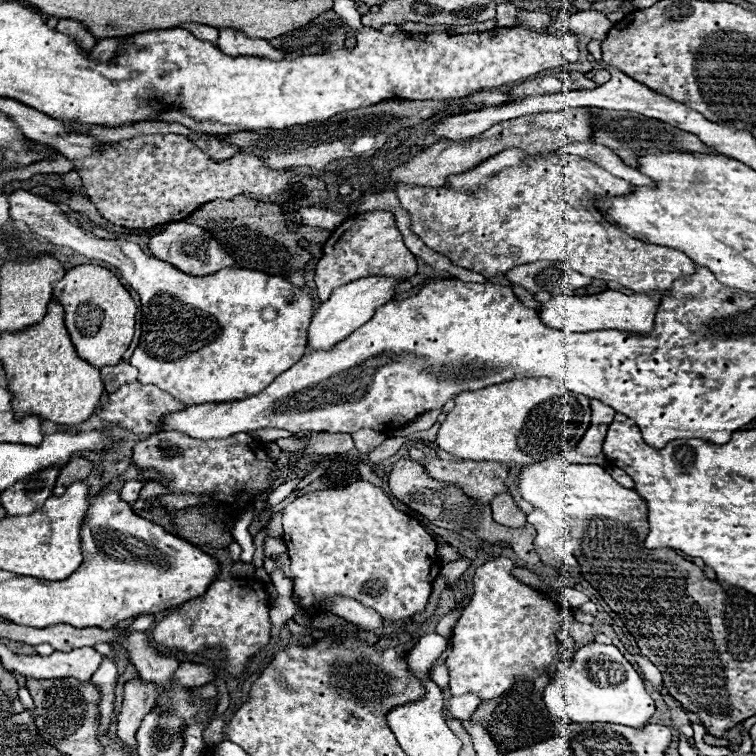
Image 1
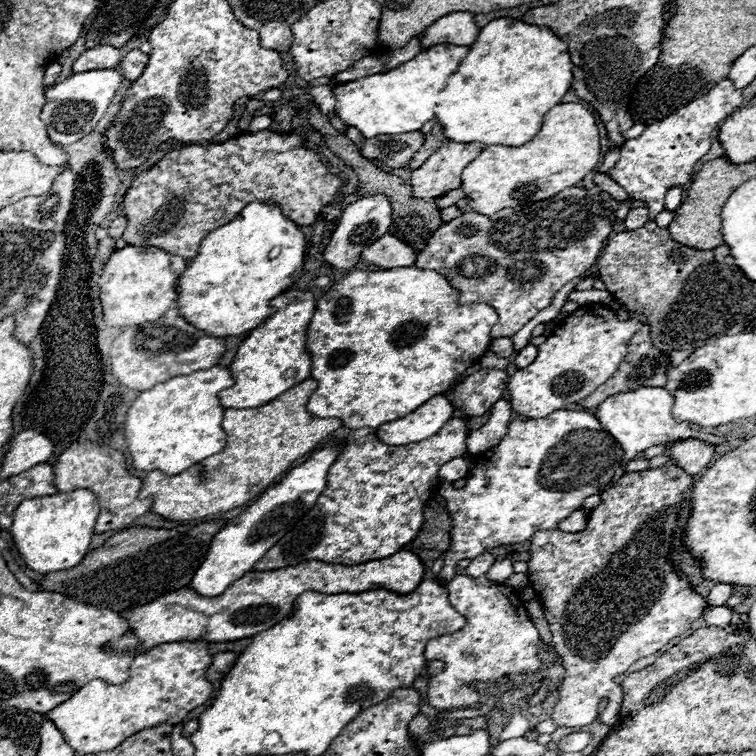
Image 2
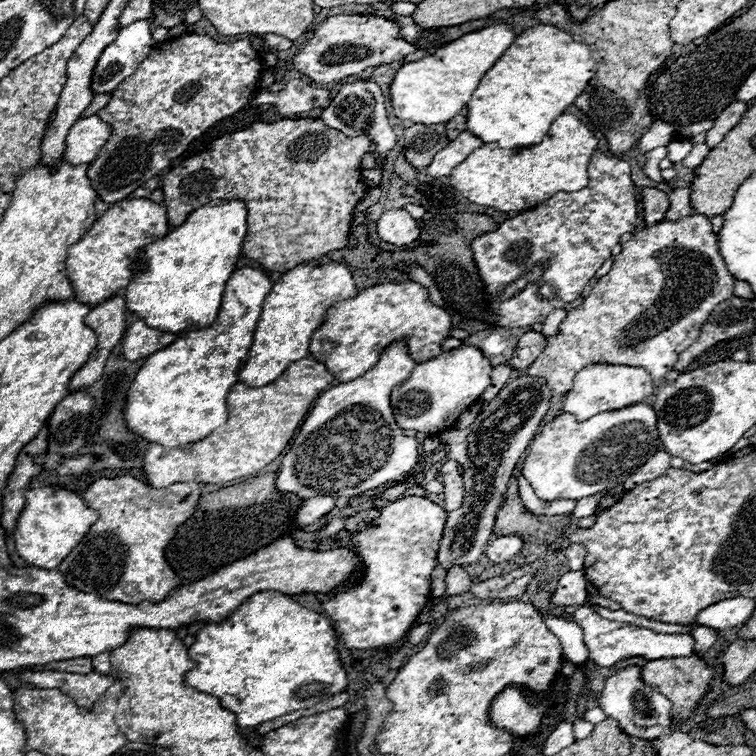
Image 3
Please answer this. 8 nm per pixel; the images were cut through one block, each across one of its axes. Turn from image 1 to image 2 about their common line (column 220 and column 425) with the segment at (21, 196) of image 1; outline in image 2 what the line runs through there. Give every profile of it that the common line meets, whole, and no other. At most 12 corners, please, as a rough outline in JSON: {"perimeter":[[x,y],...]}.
{"perimeter":[[416,266],[316,304],[306,404],[350,430],[414,412],[498,316]]}

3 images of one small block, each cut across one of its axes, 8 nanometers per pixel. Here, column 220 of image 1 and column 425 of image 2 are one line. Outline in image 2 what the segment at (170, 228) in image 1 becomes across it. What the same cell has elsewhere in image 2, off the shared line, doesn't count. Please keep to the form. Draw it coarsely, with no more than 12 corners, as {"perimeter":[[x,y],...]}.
{"perimeter":[[582,186],[442,224],[414,266],[514,336],[612,232]]}

